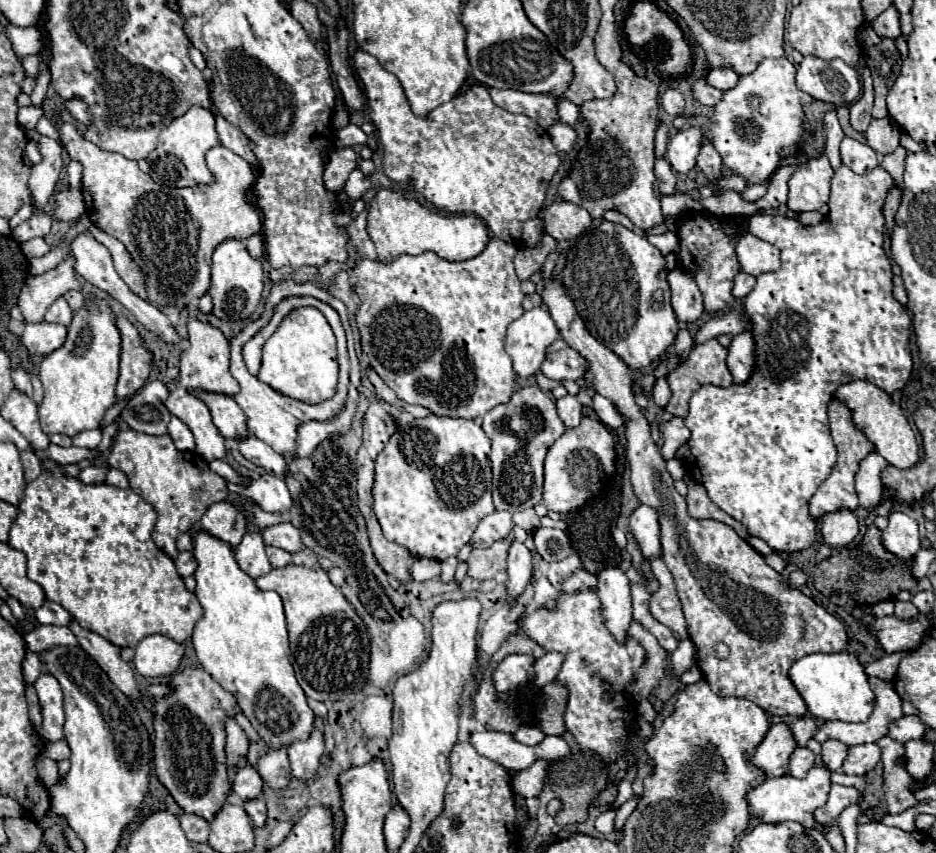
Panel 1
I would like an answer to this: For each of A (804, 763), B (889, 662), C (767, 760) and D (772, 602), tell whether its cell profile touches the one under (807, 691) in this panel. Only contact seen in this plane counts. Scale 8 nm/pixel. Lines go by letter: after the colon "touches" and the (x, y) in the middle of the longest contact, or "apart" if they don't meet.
A: apart
B: touches (865, 671)
C: apart
D: touches (799, 659)

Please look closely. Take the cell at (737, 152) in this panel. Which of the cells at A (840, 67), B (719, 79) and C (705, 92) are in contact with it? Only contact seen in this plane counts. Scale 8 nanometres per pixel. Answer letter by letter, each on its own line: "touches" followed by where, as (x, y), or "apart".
A: touches (798, 87)
B: touches (733, 86)
C: touches (719, 101)

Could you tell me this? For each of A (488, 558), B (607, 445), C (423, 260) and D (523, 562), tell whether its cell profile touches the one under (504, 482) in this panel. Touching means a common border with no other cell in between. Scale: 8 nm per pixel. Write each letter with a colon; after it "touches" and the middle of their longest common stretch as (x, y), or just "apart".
A: apart
B: touches (544, 461)
C: touches (502, 403)
D: apart

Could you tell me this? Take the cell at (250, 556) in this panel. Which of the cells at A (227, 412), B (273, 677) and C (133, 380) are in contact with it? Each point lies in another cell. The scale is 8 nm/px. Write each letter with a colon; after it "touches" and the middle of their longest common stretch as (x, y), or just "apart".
A: apart
B: touches (240, 567)
C: apart

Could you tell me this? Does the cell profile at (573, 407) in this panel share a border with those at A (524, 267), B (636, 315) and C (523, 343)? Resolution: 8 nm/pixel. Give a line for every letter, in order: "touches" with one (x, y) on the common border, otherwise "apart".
A: apart
B: apart
C: apart

